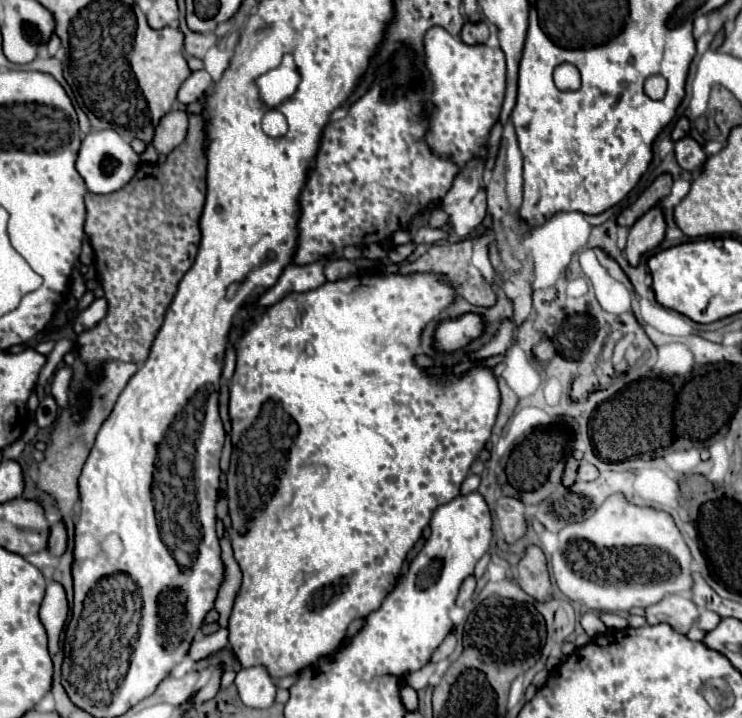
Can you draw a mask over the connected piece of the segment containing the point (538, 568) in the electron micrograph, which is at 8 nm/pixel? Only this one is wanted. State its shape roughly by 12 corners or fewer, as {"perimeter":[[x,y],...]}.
{"perimeter":[[537,546],[517,566],[517,584],[537,602],[551,594],[547,562]]}

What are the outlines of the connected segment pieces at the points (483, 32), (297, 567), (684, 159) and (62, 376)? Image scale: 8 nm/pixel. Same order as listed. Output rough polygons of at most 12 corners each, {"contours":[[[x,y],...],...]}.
{"contours":[[[467,22],[461,40],[469,46],[485,44],[487,24]],[[435,274],[239,340],[229,644],[277,680],[379,608],[491,436],[413,364]],[[685,136],[675,142],[681,168],[695,170],[705,162],[701,144]],[[61,368],[51,382],[51,396],[59,406],[67,404],[71,370]]]}

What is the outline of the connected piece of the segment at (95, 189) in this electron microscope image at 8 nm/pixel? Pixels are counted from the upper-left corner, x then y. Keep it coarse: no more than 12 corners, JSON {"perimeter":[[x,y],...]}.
{"perimeter":[[117,132],[83,138],[75,166],[93,194],[133,178],[139,154]]}

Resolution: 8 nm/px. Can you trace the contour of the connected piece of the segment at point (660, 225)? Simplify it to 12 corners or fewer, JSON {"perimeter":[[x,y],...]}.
{"perimeter":[[661,208],[643,214],[629,230],[625,258],[639,266],[665,236]]}

